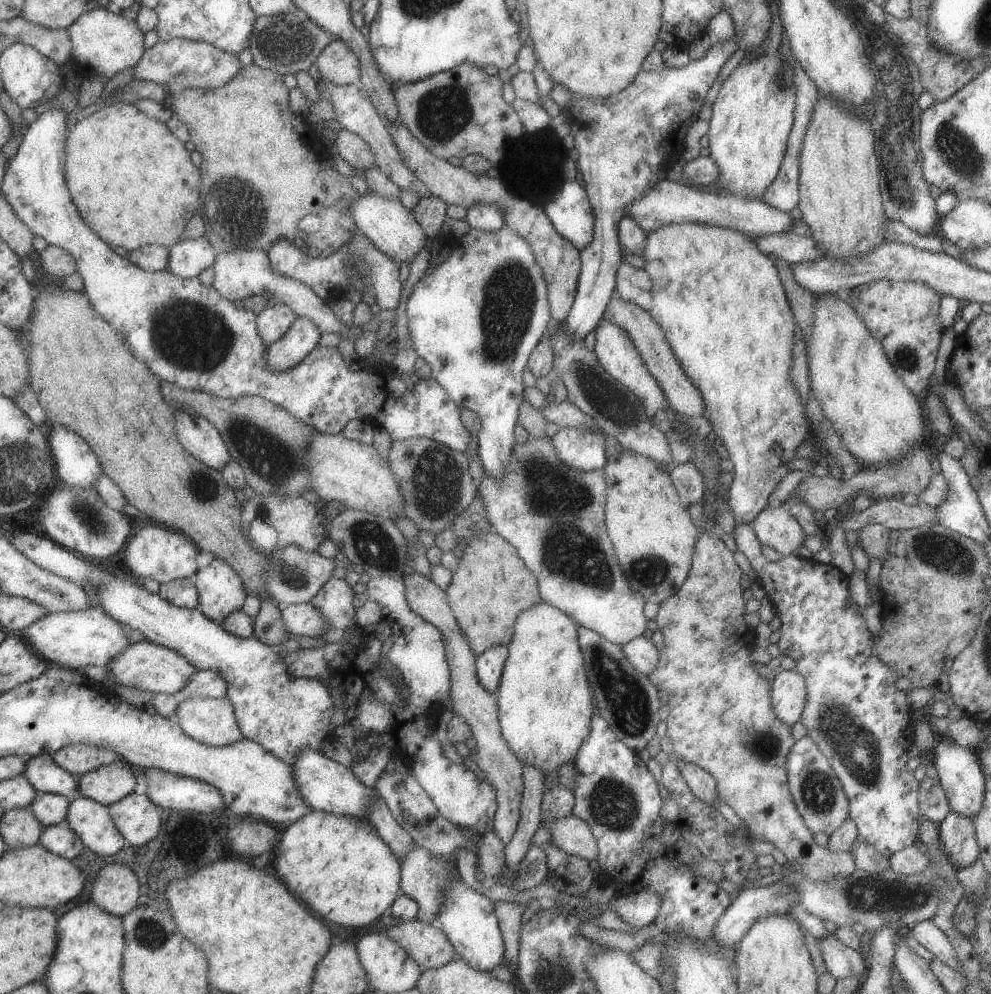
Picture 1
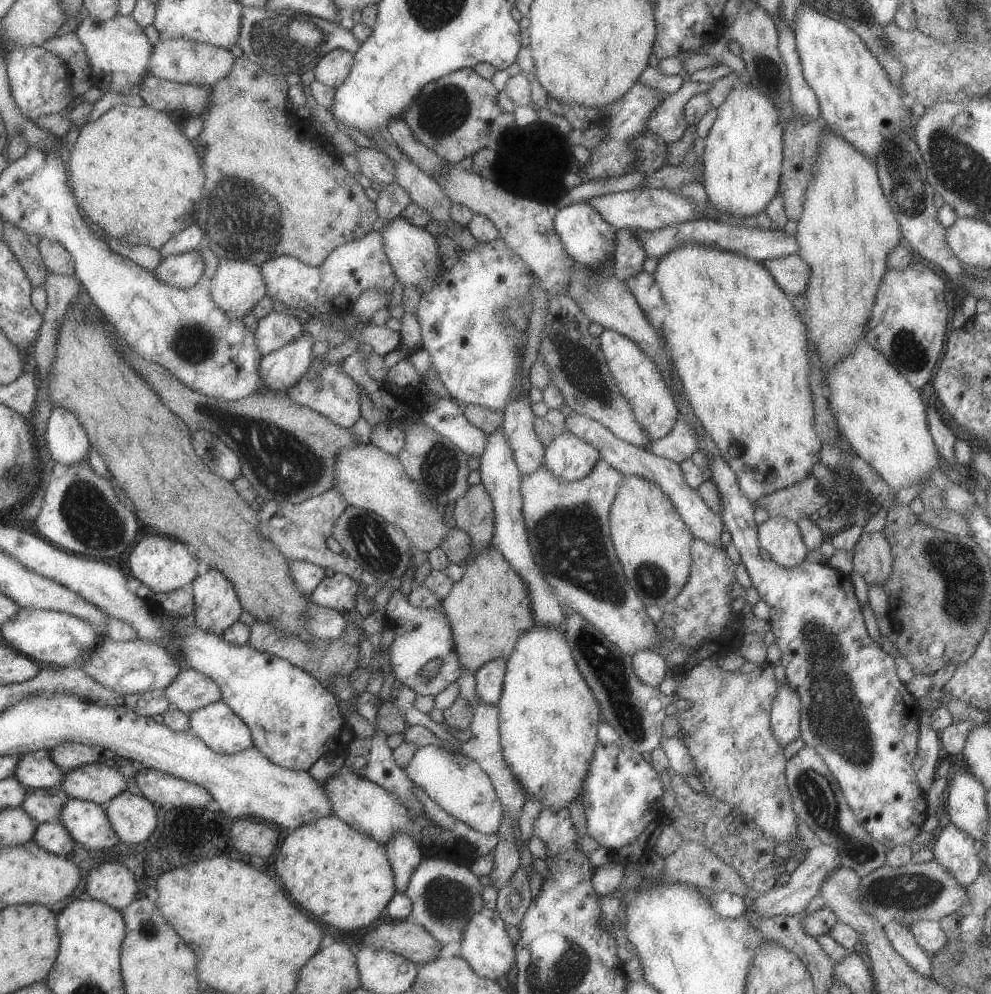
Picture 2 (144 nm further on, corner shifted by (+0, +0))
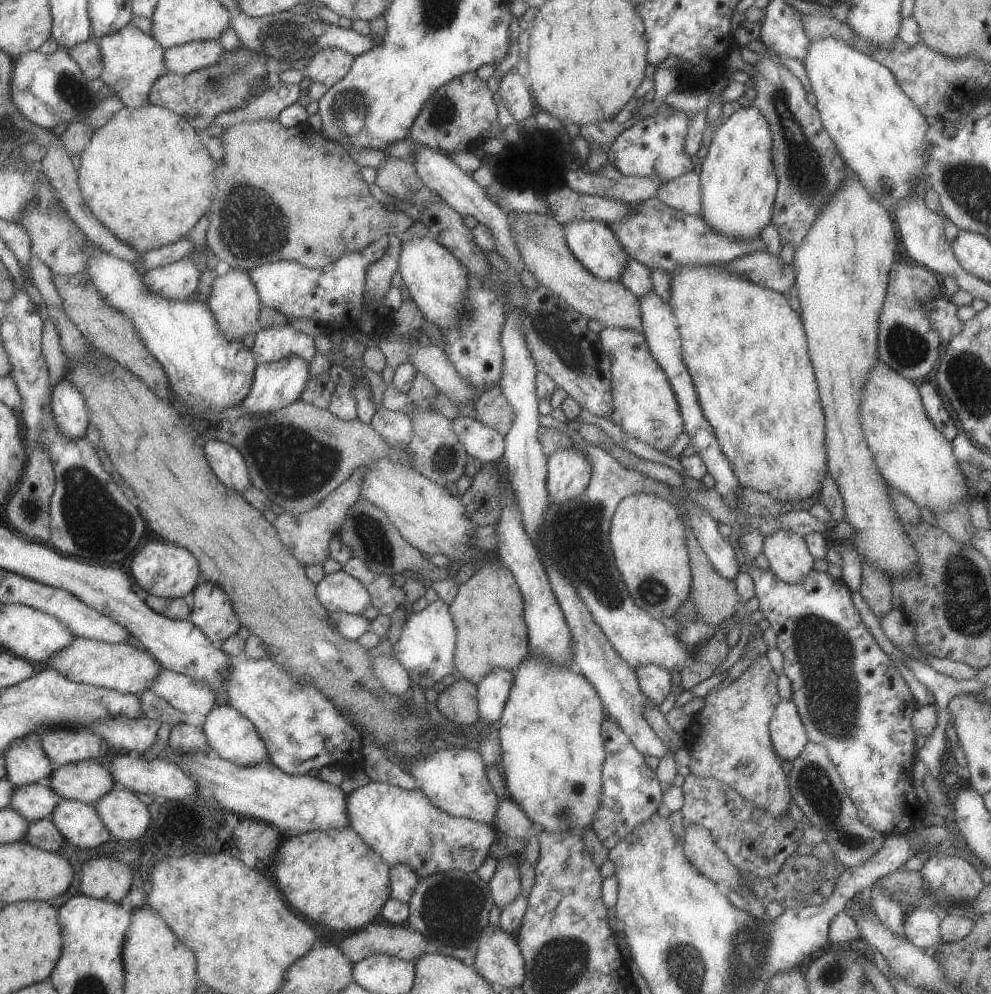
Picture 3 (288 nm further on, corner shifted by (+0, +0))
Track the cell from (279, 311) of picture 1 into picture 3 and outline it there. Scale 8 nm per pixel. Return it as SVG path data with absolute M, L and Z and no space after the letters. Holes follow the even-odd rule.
M291 324L275 326L261 330L257 328L255 344L251 348L257 366L279 362L287 356L301 356L305 362L311 362L315 356L313 336L305 336L299 330L295 330Z

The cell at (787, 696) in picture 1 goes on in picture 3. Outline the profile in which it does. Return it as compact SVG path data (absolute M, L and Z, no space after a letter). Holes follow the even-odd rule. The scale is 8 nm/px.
M791 698L781 700L775 706L769 722L769 736L773 750L779 754L781 760L795 760L795 756L807 746L809 740L805 734L805 726Z

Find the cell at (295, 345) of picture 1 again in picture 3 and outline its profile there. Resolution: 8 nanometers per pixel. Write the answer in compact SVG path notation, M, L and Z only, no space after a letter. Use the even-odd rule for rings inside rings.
M287 356L279 362L261 364L255 368L253 386L241 404L245 406L245 410L249 410L249 414L257 414L257 416L279 410L279 408L299 400L299 394L303 392L309 378L311 378L309 362L305 362L305 358L301 358L301 356Z

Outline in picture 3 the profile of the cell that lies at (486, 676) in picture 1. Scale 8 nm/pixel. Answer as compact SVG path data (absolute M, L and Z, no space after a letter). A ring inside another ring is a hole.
M491 670L477 684L477 704L479 718L489 724L499 724L507 696L513 686L515 672L509 670Z

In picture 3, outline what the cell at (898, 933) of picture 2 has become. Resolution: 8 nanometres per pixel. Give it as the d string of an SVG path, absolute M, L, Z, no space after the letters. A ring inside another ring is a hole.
M871 888L871 910L879 918L879 922L883 922L887 926L887 930L891 930L891 934L905 938L905 930L903 930L905 912L883 890Z

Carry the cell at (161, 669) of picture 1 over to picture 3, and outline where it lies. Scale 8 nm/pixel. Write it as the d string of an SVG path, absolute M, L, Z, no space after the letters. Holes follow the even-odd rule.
M73 638L73 642L57 650L47 660L47 664L51 666L51 670L57 670L59 674L67 676L71 682L117 690L121 694L141 694L149 690L155 678L159 678L159 674L163 672L161 664L147 650L139 650L127 642L105 644L105 642L87 640L87 638Z

